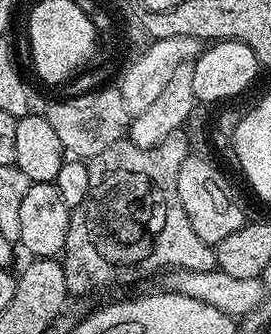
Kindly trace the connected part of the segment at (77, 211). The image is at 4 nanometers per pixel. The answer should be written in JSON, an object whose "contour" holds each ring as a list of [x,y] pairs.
{"contour":[[[178,130],[153,148],[139,148],[130,141],[114,143],[109,149],[101,149],[101,153],[87,163],[89,193],[85,193],[85,201],[72,210],[61,256],[65,285],[72,296],[87,295],[118,283],[135,283],[168,269],[179,273],[216,270],[214,246],[197,237],[193,225],[189,225],[181,197],[177,197],[177,173],[181,173],[181,161],[185,161],[188,154],[187,136]]]}

